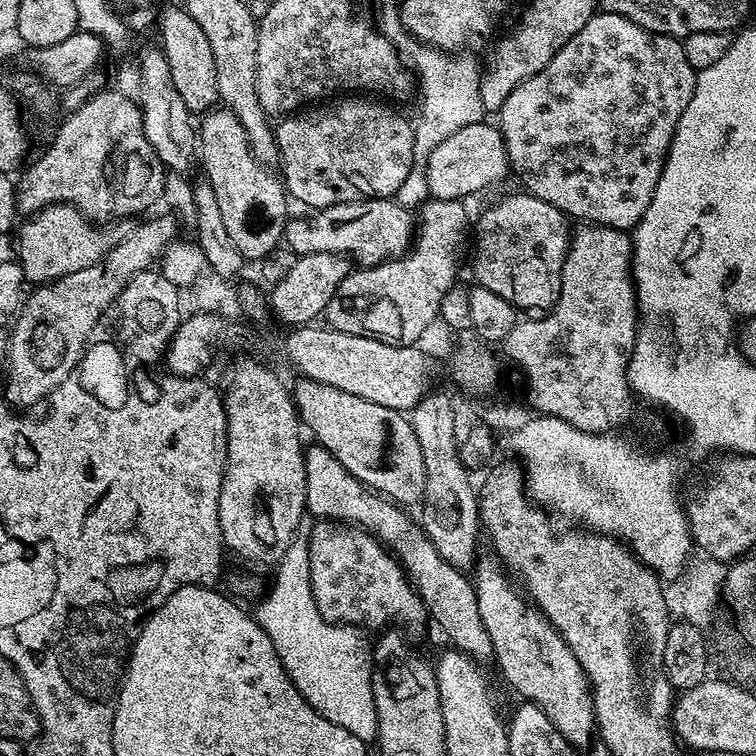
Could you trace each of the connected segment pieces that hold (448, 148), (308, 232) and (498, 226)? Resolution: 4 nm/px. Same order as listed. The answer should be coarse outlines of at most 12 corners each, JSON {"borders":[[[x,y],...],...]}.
{"borders":[[[466,126],[434,146],[428,191],[463,201],[509,172],[500,129]],[[395,198],[293,215],[297,256],[371,266],[403,256],[413,213]],[[519,190],[474,224],[475,283],[518,310],[560,296],[569,217]]]}

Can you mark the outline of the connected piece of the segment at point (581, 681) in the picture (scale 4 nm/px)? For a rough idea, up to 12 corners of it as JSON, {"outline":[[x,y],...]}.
{"outline":[[495,555],[476,561],[494,664],[583,750],[588,676]]}

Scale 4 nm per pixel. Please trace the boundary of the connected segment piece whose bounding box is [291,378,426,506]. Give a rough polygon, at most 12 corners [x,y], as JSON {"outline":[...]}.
{"outline":[[297,379],[301,425],[354,478],[419,505],[426,462],[405,413]]}

